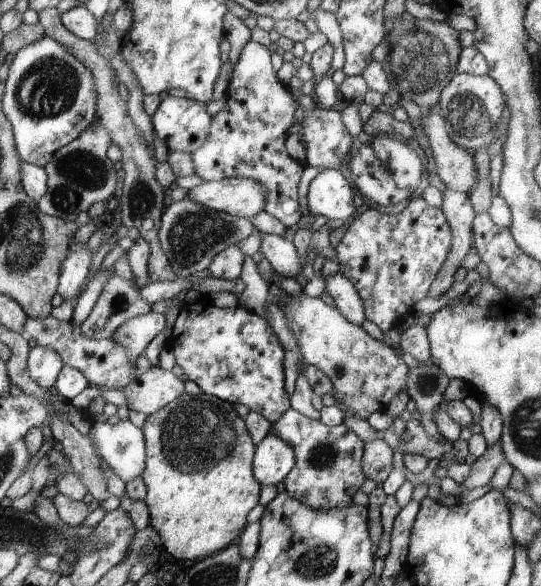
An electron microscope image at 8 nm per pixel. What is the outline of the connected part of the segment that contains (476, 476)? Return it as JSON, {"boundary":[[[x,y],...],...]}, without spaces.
{"boundary":[[[499,439],[499,441],[491,443],[491,447],[487,447],[484,455],[477,458],[477,461],[470,468],[470,475],[461,485],[469,490],[488,485],[497,467],[504,462],[506,460],[501,447],[501,439]]]}

